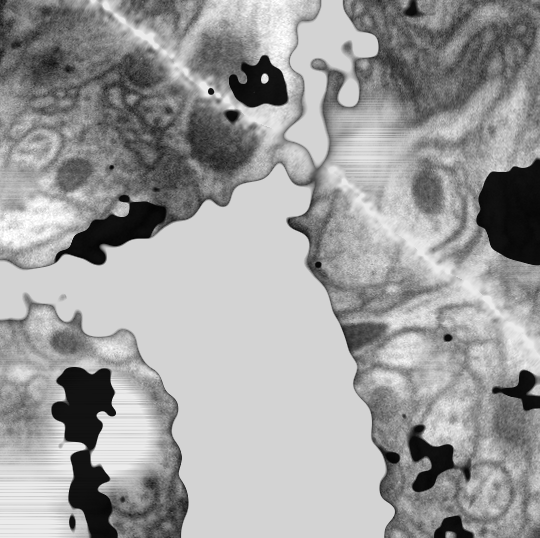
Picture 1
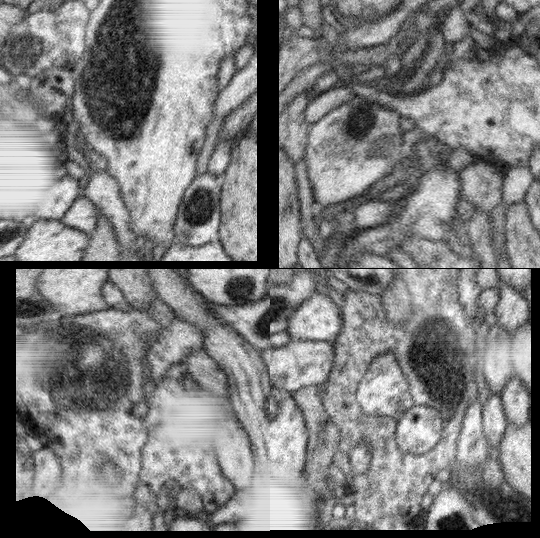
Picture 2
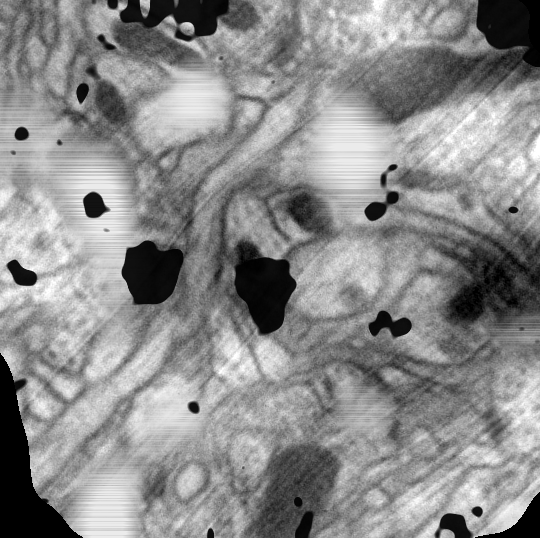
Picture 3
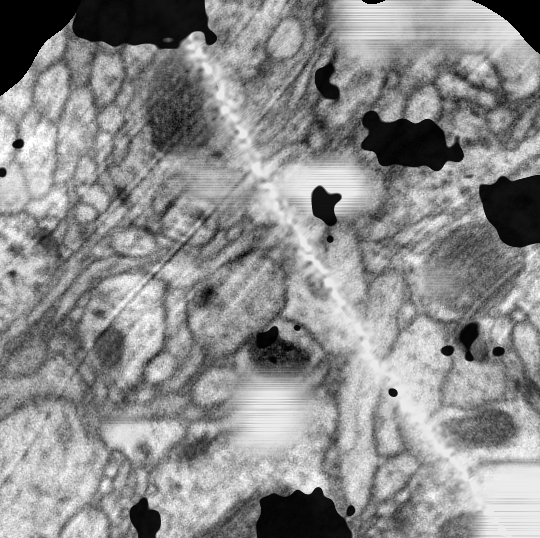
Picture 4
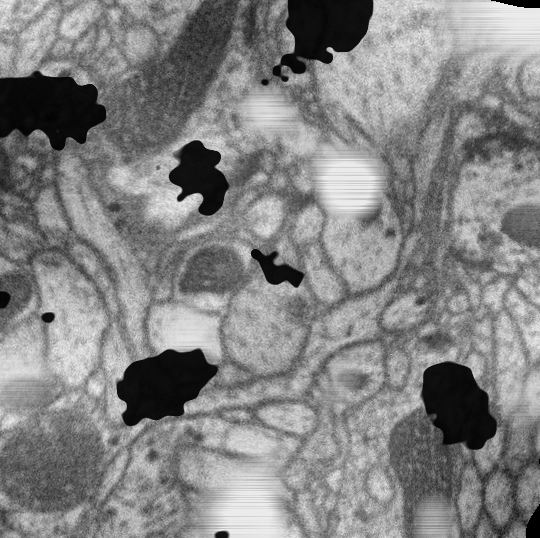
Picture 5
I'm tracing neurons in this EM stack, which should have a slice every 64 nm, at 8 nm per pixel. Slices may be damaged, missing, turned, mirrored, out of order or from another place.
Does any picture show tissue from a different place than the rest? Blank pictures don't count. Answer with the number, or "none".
none

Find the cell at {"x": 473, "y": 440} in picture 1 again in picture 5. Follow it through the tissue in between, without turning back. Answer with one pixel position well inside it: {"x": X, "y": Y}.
{"x": 377, "y": 483}

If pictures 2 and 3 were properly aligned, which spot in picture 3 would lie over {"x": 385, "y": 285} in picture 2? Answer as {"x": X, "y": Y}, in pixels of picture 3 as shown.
{"x": 333, "y": 412}

